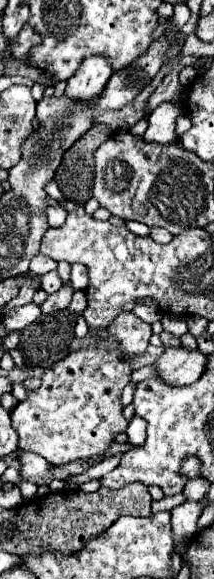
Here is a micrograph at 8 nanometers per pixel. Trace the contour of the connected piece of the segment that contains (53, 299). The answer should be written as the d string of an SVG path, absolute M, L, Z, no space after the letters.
M69 283L69 285L63 285L57 293L49 295L49 297L45 299L45 303L41 305L41 313L55 313L55 311L59 311L59 309L69 307L69 303L71 303L71 295L73 295L73 287L71 287L71 283Z

